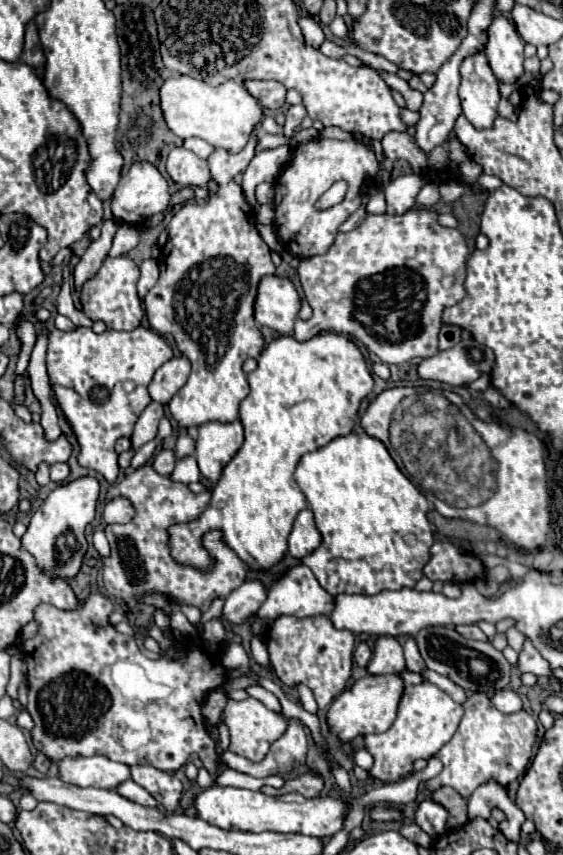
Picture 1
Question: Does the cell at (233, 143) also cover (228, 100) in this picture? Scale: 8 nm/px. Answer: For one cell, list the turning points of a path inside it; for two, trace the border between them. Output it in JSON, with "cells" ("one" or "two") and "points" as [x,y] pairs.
{"cells":"one","points":[[236,122]]}

